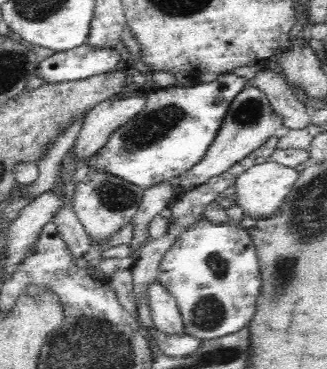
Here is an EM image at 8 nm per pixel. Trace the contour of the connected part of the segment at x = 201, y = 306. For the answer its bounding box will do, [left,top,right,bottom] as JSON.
[155,218,264,342]

